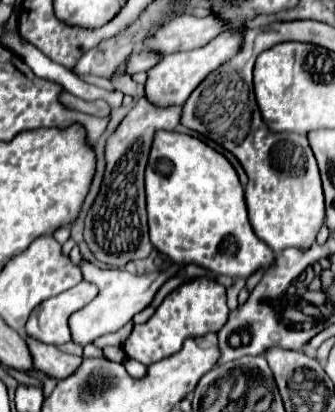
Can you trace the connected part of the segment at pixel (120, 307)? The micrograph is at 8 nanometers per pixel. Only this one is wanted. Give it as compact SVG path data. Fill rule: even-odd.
M73 249L69 257L71 257L71 261L73 261L75 265L79 265L81 273L83 273L83 279L89 281L89 283L97 283L97 287L99 287L99 295L97 295L87 307L75 311L75 315L71 315L71 319L69 319L71 341L73 341L75 345L81 345L81 347L85 347L87 343L91 343L93 339L97 339L97 337L101 337L101 335L107 335L107 333L113 333L113 331L121 329L127 321L133 319L135 313L143 311L143 309L151 303L151 299L153 299L153 295L157 293L157 289L159 289L169 277L173 277L173 275L181 269L181 265L171 265L171 267L169 267L167 271L163 271L163 273L133 275L133 273L127 273L125 269L101 269L101 267L97 267L97 265L85 261L85 259L81 257L79 249Z

